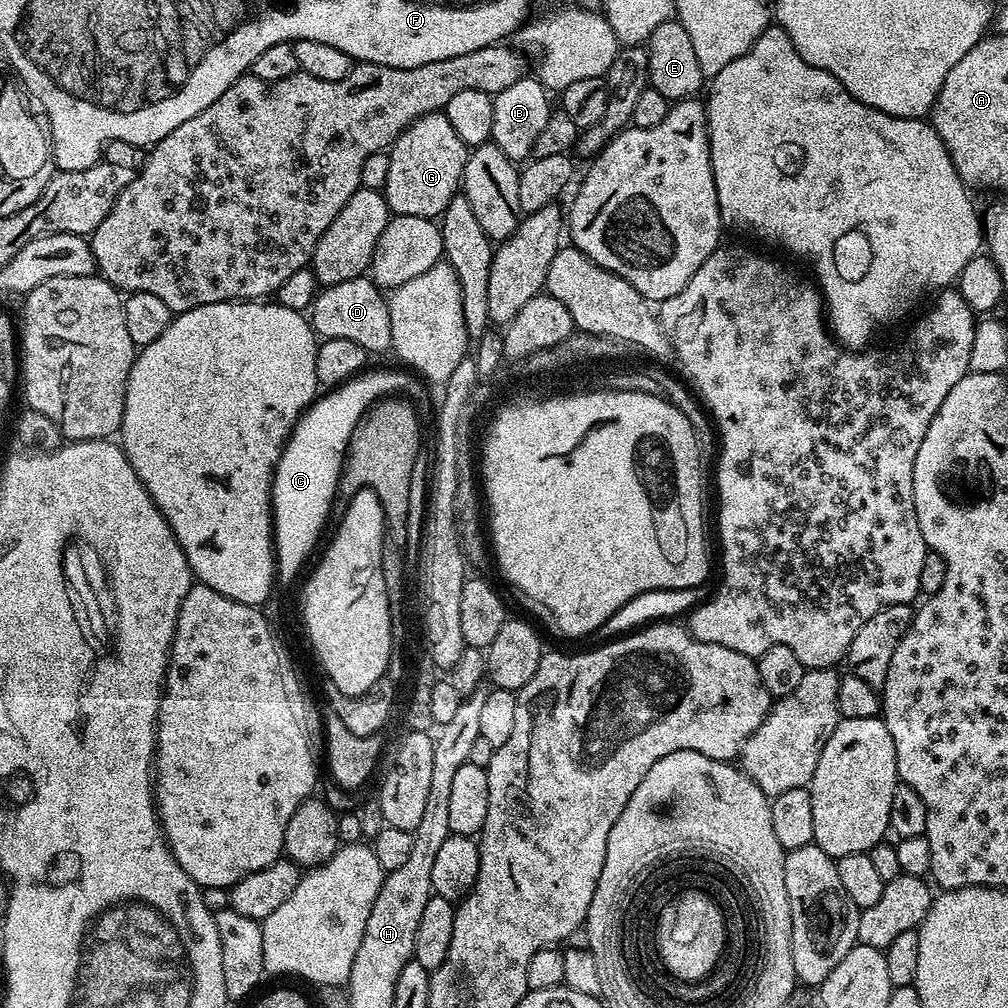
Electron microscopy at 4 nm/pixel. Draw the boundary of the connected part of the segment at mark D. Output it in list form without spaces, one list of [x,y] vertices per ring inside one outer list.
[[[367,275],[321,287],[310,309],[310,323],[317,337],[346,338],[358,342],[369,354],[388,352],[392,346],[390,314],[385,293]]]

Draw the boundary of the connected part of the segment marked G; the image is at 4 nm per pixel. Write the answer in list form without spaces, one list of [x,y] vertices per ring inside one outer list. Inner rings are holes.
[[[443,111],[418,118],[390,145],[390,171],[382,189],[389,213],[398,216],[439,217],[452,197],[461,191],[470,149],[454,134]]]

